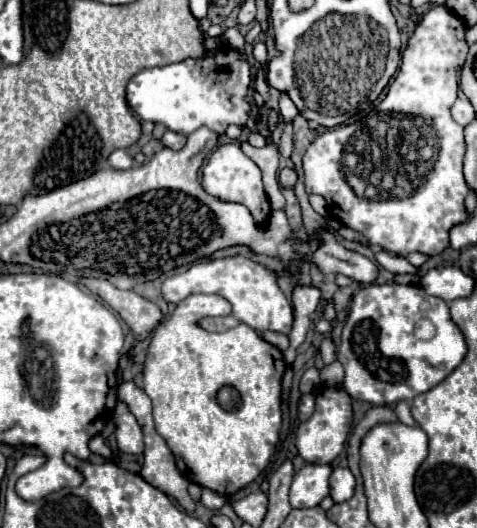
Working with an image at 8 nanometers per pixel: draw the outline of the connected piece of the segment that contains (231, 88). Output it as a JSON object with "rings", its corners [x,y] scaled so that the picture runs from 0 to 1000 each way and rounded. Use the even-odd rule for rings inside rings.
{"rings":[[[463,87],[434,95],[430,110],[392,110],[367,121],[296,133],[266,159],[266,193],[296,227],[342,235],[358,250],[392,258],[434,239],[468,258],[480,235],[497,235],[501,242],[518,239],[526,216],[526,193],[518,186],[526,155],[526,121],[514,98]]]}

